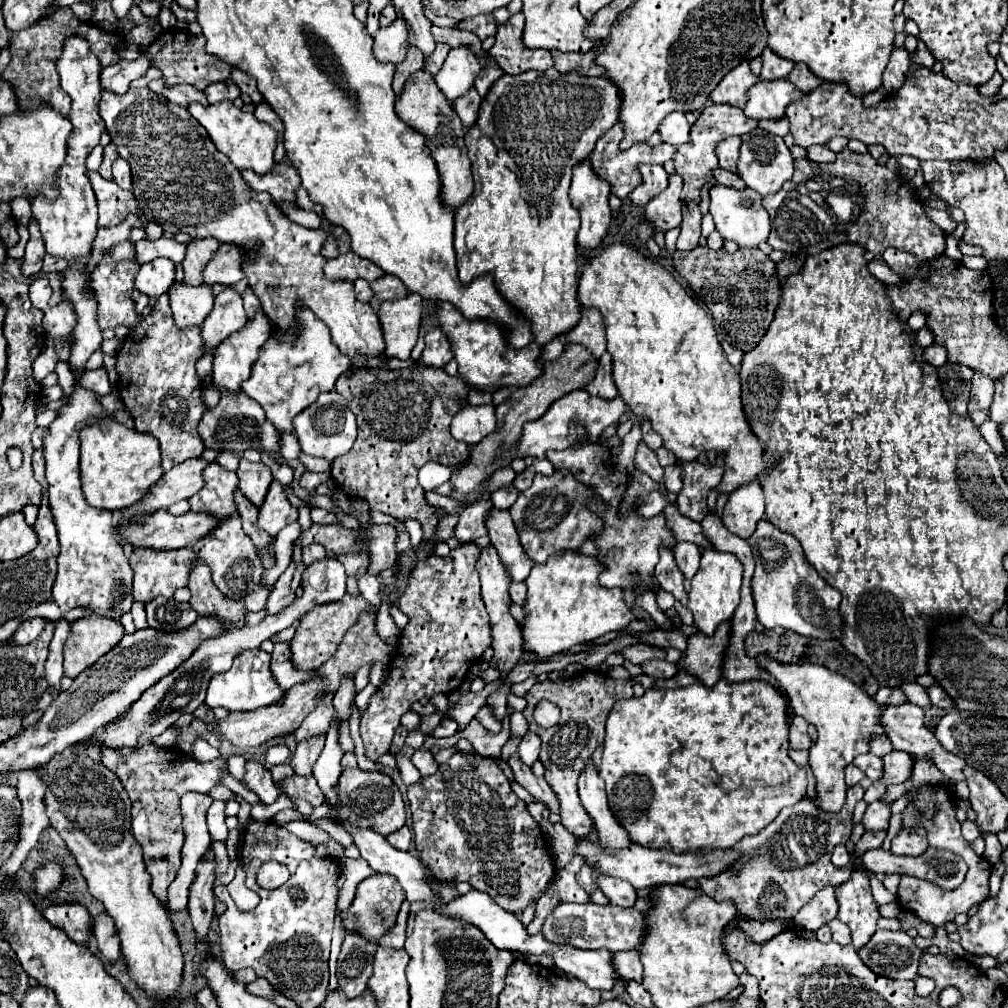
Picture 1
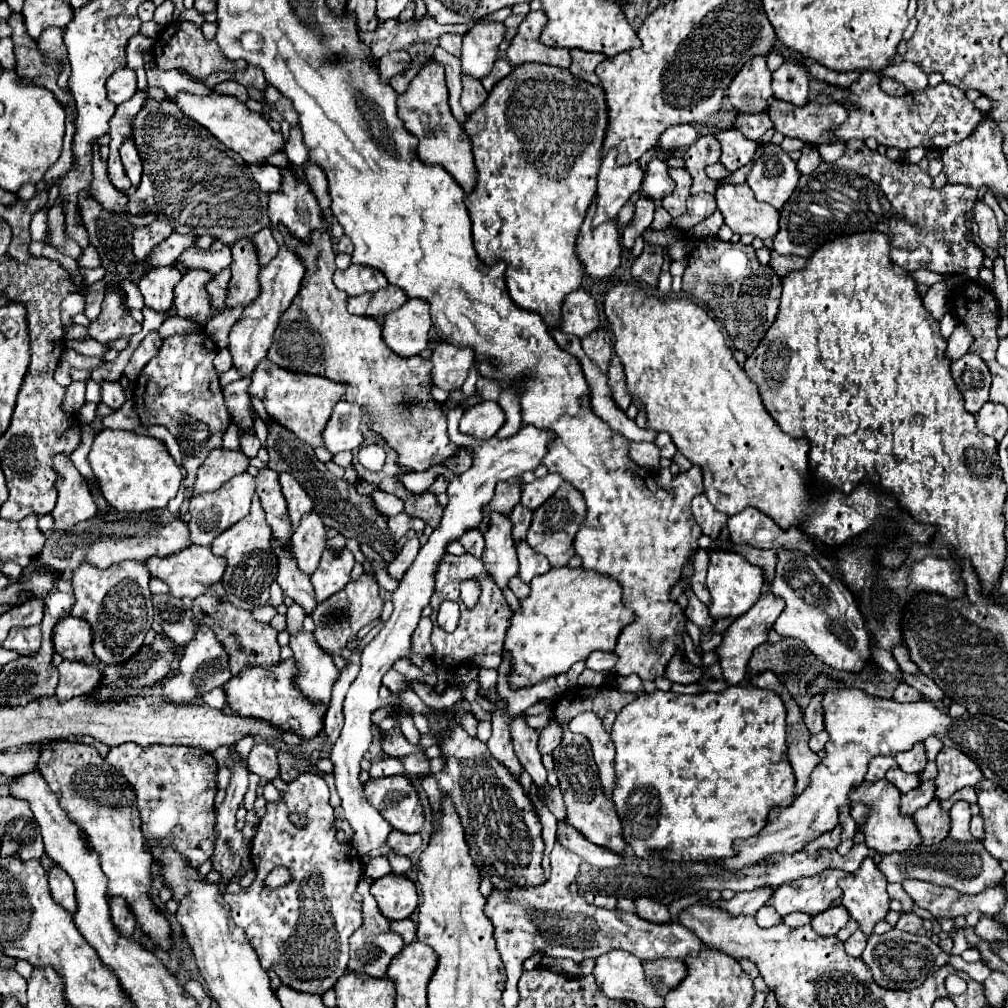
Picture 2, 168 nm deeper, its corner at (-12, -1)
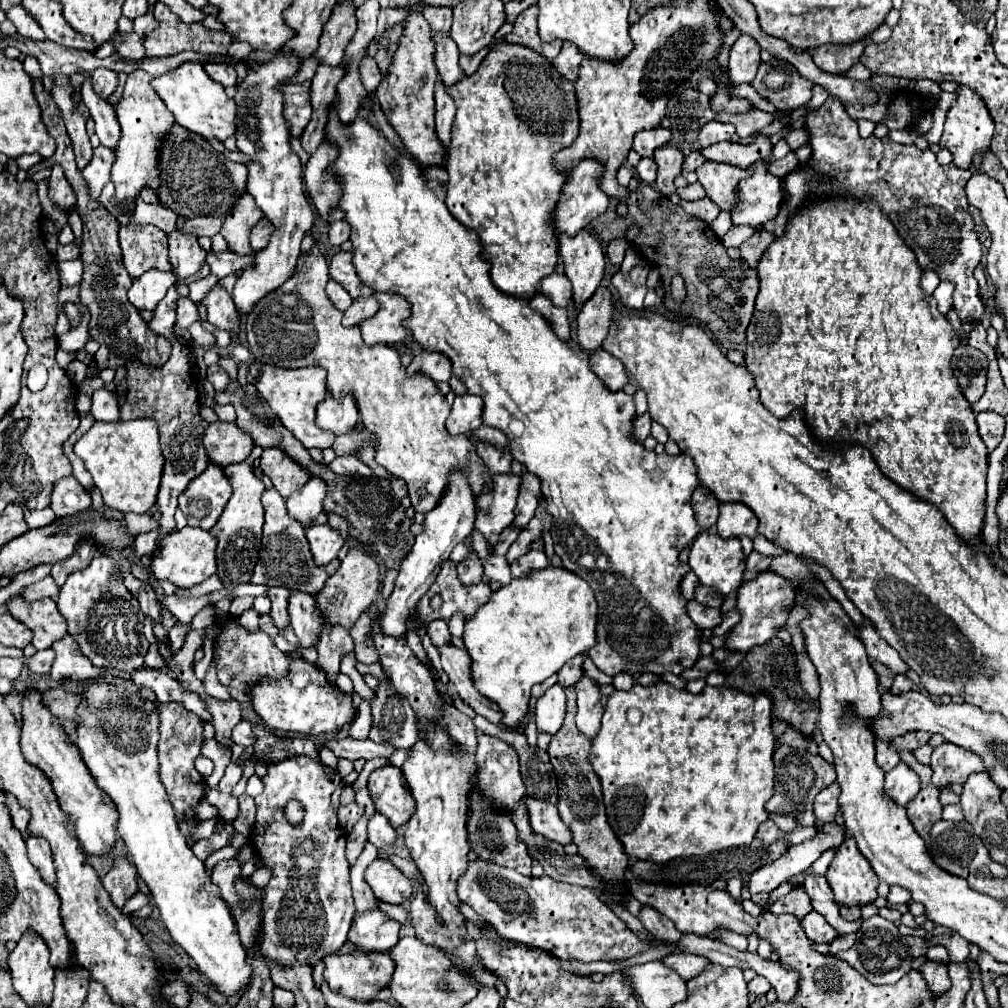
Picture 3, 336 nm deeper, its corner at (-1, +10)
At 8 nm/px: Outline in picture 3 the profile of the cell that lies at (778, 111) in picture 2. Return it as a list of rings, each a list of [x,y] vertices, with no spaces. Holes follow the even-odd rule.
[[[831,96],[821,108],[805,116],[803,130],[809,130],[813,154],[801,170],[785,176],[787,198],[783,200],[783,208],[789,210],[789,216],[797,214],[807,202],[817,200],[853,198],[859,202],[877,202],[905,244],[915,252],[919,266],[923,270],[933,270],[941,280],[955,284],[953,308],[959,318],[963,322],[979,322],[985,314],[985,306],[979,300],[973,270],[981,260],[981,242],[965,198],[965,184],[971,178],[971,172],[953,164],[939,166],[931,150],[903,146],[889,138],[861,138],[857,122],[853,122],[841,102]],[[927,208],[933,208],[943,220],[939,220],[939,234],[935,234],[935,240],[931,244],[921,244],[917,240],[919,234],[915,232],[915,222],[927,216]]]

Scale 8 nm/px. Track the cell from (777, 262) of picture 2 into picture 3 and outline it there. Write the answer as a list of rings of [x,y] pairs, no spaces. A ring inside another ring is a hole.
[[[759,230],[755,232],[749,240],[745,240],[739,250],[741,250],[741,258],[751,266],[755,268],[757,262],[761,260],[761,256],[765,254],[765,250],[775,242],[775,234],[773,232],[767,232],[767,230]]]

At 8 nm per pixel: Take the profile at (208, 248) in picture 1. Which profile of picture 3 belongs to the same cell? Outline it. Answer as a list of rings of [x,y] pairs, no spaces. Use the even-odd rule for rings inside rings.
[[[217,282],[201,300],[207,308],[207,320],[221,330],[237,330],[239,318],[231,294]]]

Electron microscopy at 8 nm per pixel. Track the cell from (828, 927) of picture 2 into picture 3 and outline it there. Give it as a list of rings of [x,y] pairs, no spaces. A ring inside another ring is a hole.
[[[811,910],[811,912],[803,918],[801,926],[803,926],[805,934],[809,934],[809,938],[811,938],[813,942],[831,942],[831,940],[837,936],[835,928],[825,920],[825,916],[819,914],[819,912],[815,912],[815,910]]]

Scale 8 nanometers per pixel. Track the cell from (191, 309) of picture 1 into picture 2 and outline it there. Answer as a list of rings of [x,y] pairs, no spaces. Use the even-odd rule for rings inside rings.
[[[186,269],[176,285],[174,307],[180,317],[196,317],[198,321],[210,321],[214,317],[210,307],[210,295],[206,285],[212,281],[212,273],[204,269]]]

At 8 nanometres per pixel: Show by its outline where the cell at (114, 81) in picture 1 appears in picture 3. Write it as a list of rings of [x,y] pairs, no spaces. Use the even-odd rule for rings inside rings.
[[[97,68],[93,74],[91,74],[91,82],[93,82],[93,90],[103,98],[107,100],[117,84],[119,84],[119,78],[117,78],[117,72],[113,70],[107,70],[107,68]]]

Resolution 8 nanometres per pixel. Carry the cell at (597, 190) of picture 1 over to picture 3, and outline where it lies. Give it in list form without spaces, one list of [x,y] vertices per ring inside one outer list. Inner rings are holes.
[[[587,228],[575,236],[559,236],[559,254],[565,264],[565,276],[573,284],[575,304],[581,306],[599,288],[605,270],[605,252],[595,234]]]

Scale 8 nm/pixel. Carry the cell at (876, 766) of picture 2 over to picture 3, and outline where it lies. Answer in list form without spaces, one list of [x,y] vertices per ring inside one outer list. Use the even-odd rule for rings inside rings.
[[[875,742],[875,750],[877,750],[877,764],[879,764],[879,768],[883,770],[883,772],[889,772],[891,768],[895,768],[897,766],[897,762],[899,762],[899,754],[889,746],[889,744],[885,744],[885,742]]]

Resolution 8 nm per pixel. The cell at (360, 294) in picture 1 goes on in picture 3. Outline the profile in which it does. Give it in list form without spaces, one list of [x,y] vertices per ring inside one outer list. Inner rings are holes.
[[[329,280],[329,284],[327,284],[327,296],[329,296],[329,300],[331,300],[339,310],[349,308],[351,302],[353,302],[353,298],[349,296],[349,292],[347,292],[345,288],[341,288],[335,280]]]

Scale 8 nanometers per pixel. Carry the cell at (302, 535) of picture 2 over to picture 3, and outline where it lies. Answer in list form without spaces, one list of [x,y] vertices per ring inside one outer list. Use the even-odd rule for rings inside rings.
[[[313,476],[301,490],[295,490],[287,498],[287,512],[291,518],[301,522],[303,528],[309,528],[315,524],[315,518],[323,510],[323,498],[325,498],[325,482]]]

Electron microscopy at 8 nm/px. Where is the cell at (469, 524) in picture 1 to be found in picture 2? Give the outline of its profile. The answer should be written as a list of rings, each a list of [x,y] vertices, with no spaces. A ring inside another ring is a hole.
[[[516,477],[516,489],[510,491],[510,483],[504,481],[504,483],[498,483],[496,485],[496,493],[494,493],[494,499],[490,501],[488,509],[484,509],[484,525],[480,525],[480,531],[484,533],[484,529],[488,527],[488,517],[492,513],[492,509],[496,509],[498,513],[508,513],[520,503],[520,479]]]

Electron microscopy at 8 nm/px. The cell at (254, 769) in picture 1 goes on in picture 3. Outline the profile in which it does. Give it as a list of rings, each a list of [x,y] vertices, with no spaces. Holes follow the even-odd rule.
[[[241,720],[237,728],[233,728],[233,742],[235,744],[241,744],[241,746],[251,746],[255,744],[255,734],[253,734],[253,728],[247,720]]]

